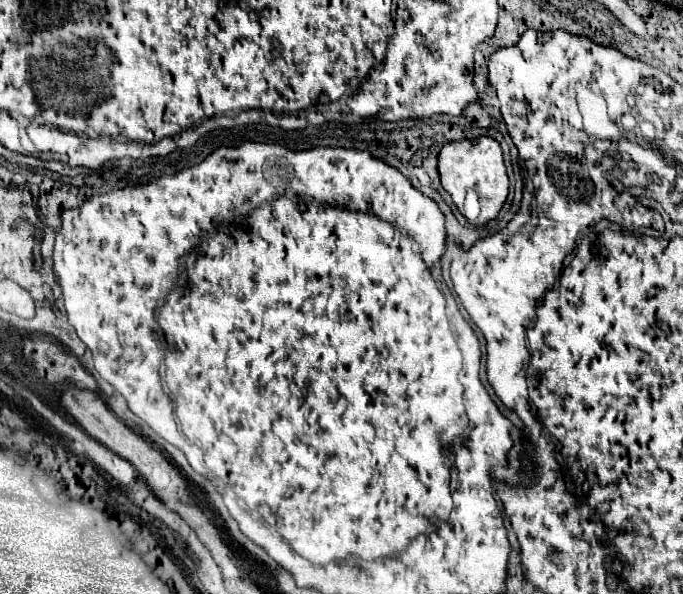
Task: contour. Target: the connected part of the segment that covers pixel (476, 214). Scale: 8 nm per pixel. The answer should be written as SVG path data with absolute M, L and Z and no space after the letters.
M477 137L473 141L449 141L439 151L439 177L443 189L451 195L453 203L468 222L481 226L497 217L501 211L507 193L509 193L509 179L503 165L501 147L491 137Z

